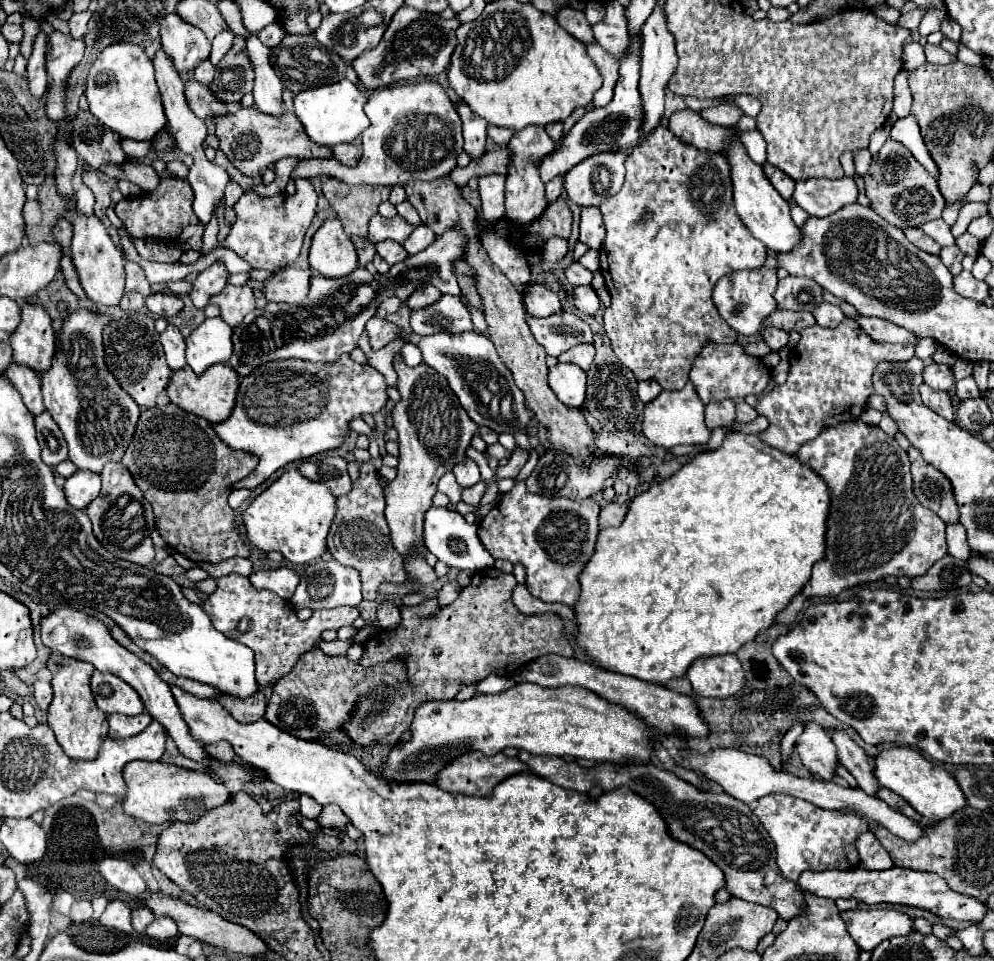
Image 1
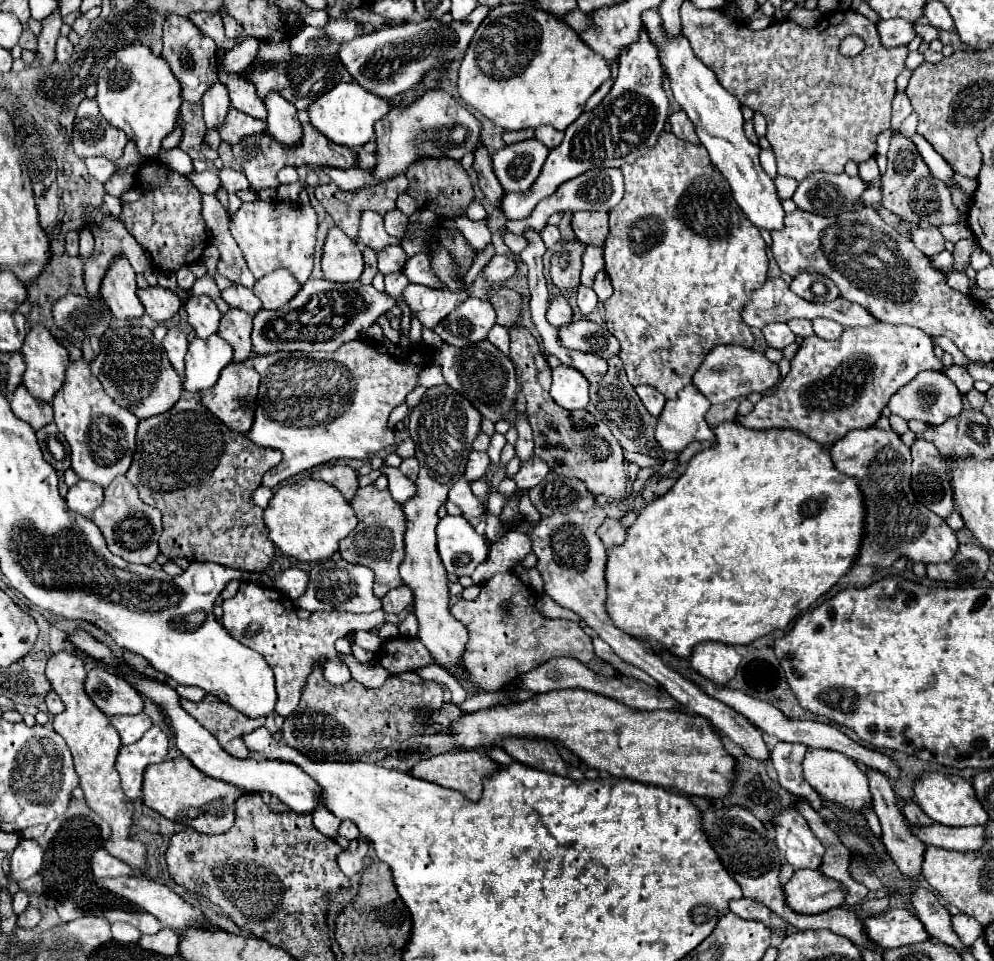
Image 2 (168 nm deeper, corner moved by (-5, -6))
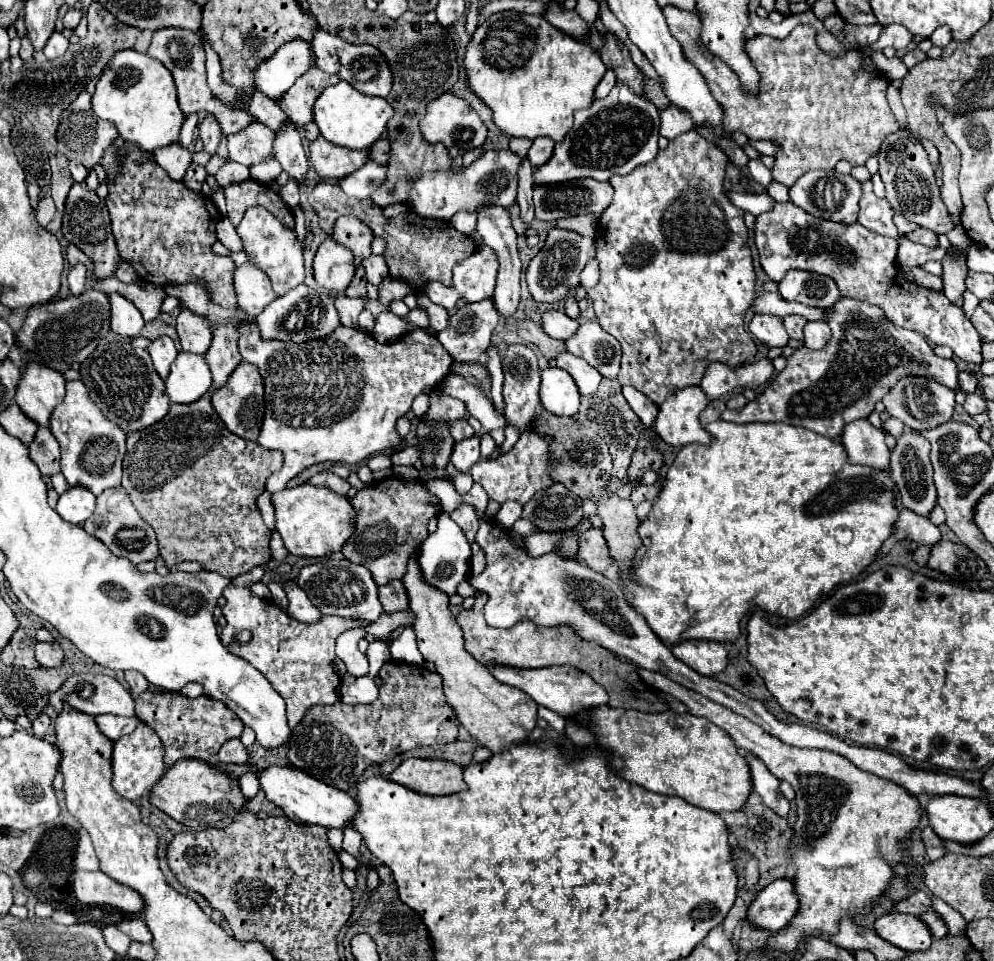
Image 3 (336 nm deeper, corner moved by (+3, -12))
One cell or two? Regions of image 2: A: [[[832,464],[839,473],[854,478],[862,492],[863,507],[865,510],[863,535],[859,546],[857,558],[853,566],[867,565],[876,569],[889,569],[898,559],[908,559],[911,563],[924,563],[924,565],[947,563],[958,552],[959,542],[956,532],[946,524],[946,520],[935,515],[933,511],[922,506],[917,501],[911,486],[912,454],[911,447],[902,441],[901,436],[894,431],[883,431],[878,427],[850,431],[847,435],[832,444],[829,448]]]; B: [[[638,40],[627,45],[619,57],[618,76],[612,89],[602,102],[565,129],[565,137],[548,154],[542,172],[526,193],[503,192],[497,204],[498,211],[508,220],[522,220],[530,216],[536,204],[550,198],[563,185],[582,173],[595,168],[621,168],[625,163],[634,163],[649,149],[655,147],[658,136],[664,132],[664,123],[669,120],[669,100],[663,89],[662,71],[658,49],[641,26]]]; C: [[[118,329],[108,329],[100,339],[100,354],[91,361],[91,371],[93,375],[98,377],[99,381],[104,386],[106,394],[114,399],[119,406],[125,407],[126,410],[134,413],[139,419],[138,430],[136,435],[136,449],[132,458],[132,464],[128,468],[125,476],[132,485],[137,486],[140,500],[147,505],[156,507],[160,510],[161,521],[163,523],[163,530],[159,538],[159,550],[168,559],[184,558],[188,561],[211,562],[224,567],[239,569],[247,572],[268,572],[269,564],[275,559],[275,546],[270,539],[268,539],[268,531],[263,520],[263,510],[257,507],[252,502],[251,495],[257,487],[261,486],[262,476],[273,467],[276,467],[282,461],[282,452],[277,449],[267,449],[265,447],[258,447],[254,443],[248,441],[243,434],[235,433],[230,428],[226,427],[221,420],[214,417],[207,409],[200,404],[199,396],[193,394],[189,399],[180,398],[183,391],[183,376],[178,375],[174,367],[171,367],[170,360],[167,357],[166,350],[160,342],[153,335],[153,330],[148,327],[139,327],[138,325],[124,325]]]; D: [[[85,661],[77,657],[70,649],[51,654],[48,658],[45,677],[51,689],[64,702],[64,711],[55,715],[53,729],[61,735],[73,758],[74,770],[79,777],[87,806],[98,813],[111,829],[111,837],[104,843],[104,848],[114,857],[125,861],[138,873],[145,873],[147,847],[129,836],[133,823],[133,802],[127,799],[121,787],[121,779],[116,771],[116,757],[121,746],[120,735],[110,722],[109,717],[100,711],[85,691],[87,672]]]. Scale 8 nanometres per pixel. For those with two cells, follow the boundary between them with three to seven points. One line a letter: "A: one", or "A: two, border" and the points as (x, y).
A: one
B: one
C: two, border (179, 397), (168, 410), (139, 420)
D: one

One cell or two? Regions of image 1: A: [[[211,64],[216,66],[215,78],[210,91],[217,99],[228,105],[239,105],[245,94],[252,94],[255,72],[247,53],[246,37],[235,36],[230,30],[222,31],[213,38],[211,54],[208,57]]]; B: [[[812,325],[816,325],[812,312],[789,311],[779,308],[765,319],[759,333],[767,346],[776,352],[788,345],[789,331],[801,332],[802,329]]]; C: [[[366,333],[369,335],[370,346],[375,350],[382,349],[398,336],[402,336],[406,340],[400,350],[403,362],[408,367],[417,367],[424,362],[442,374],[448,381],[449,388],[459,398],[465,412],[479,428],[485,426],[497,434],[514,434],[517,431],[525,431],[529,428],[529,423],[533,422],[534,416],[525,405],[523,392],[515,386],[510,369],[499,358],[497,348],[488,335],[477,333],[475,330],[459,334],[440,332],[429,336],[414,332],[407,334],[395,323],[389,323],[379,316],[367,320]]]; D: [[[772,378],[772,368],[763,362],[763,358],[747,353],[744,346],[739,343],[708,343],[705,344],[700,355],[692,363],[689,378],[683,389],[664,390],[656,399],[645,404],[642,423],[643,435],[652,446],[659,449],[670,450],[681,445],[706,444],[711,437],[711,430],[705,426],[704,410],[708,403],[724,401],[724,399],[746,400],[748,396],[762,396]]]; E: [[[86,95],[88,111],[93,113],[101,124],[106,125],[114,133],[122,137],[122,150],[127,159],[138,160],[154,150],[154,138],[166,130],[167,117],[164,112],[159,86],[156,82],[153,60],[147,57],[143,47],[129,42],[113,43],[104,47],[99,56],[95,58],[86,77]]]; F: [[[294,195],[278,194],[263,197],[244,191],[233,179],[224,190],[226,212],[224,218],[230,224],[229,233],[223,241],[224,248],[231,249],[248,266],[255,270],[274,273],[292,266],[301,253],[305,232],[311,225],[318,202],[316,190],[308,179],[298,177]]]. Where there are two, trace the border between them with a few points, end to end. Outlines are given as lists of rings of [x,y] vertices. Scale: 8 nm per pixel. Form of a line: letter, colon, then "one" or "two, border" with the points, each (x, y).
A: two, border (236, 36), (231, 48), (216, 66)
B: two, border (761, 327), (771, 325), (788, 331)
C: two, border (406, 342), (412, 341), (419, 347), (423, 361)
D: two, border (688, 379), (694, 386), (696, 395), (706, 405)
E: two, border (122, 139), (138, 140), (153, 140)
F: two, border (244, 191), (232, 204), (233, 219), (231, 224)

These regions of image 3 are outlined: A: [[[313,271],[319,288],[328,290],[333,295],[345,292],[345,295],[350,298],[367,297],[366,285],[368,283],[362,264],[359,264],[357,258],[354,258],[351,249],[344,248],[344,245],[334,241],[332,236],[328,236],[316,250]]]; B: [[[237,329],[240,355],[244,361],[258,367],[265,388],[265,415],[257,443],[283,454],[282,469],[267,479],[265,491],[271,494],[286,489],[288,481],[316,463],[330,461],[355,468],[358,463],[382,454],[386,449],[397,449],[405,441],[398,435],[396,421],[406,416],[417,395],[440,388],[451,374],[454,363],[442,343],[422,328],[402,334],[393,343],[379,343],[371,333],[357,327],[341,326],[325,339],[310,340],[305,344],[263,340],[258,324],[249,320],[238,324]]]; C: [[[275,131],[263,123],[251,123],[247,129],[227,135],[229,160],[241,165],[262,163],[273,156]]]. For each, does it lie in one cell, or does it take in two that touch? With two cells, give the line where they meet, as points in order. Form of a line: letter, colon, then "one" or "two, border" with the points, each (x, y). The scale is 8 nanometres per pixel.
A: two, border (358, 263), (351, 281), (344, 289), (345, 291)
B: one
C: one

